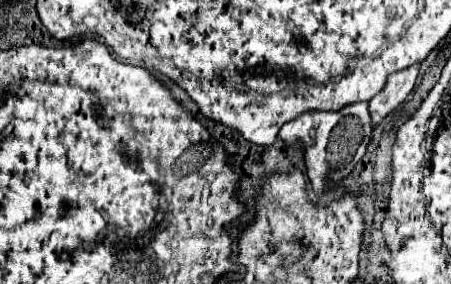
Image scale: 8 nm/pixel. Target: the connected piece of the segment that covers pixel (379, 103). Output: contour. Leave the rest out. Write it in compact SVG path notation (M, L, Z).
M412 65L388 77L386 87L368 103L372 125L378 125L386 115L390 115L408 97L408 93L414 89L416 77L418 77L418 65Z

